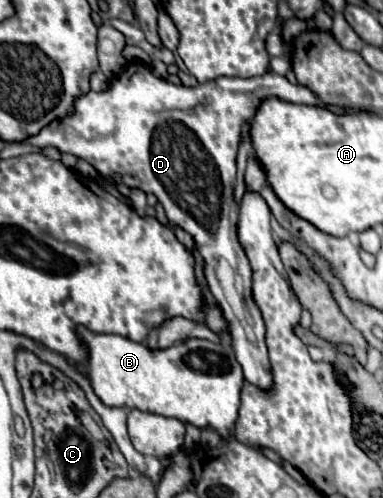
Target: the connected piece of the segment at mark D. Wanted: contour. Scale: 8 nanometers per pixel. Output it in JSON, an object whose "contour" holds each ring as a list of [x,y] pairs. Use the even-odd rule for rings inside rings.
{"contour":[[[129,63],[121,75],[111,79],[107,91],[89,91],[79,97],[79,101],[75,101],[75,117],[55,121],[55,125],[43,129],[39,137],[25,141],[39,147],[55,147],[63,153],[81,157],[101,175],[127,187],[153,193],[159,199],[167,213],[169,227],[179,227],[195,239],[195,247],[205,263],[209,291],[223,311],[233,353],[243,367],[243,375],[251,383],[259,385],[259,389],[267,389],[267,385],[271,385],[271,371],[265,347],[265,325],[251,299],[251,267],[237,241],[237,207],[233,201],[233,185],[241,127],[255,115],[255,109],[263,97],[315,105],[337,115],[359,111],[325,105],[309,87],[299,83],[293,85],[283,75],[273,71],[247,79],[217,77],[213,81],[199,83],[197,87],[185,87],[155,77],[143,63]],[[215,257],[225,259],[235,271],[237,295],[243,301],[241,319],[233,311],[215,277]]]}

